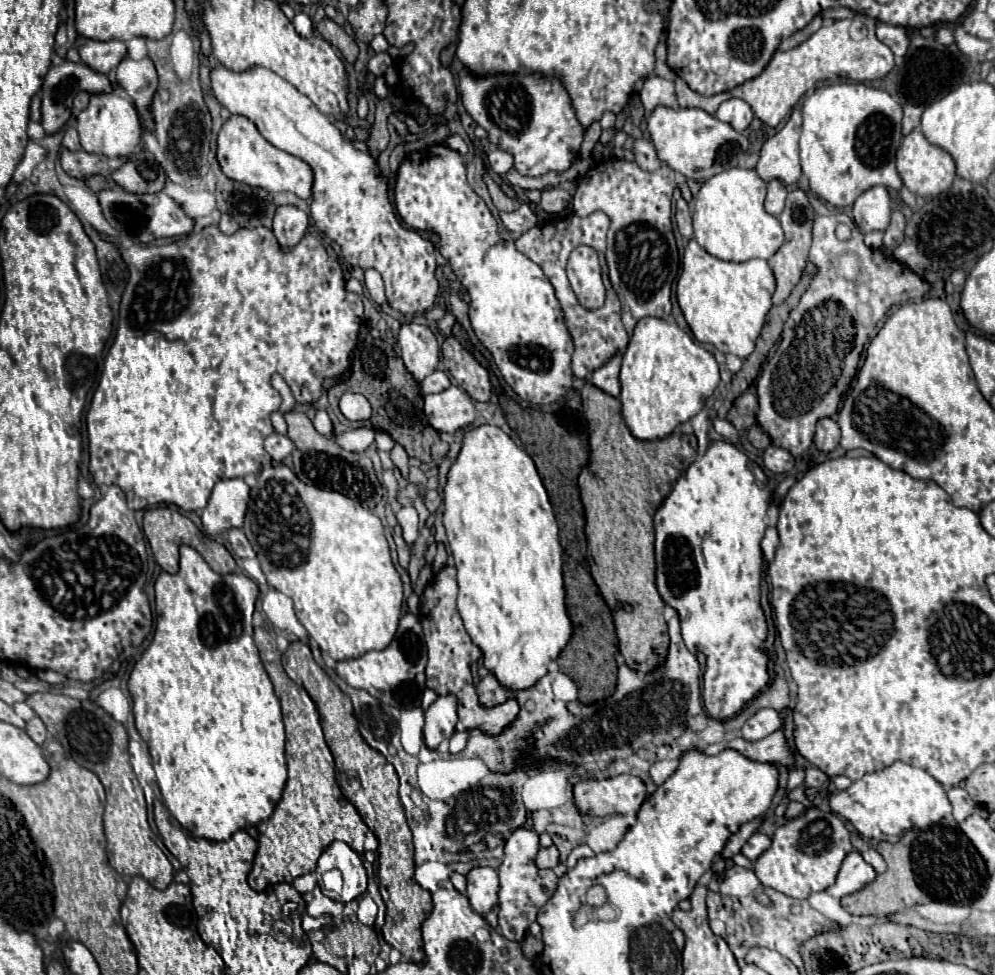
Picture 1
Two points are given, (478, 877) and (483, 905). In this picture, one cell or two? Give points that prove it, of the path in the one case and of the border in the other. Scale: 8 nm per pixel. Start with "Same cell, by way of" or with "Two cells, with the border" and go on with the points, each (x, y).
Same cell, by way of (480, 891)

